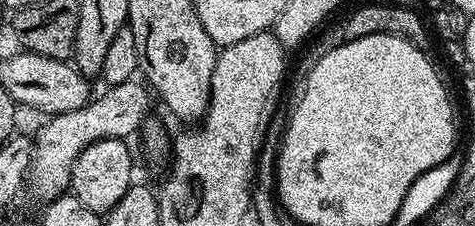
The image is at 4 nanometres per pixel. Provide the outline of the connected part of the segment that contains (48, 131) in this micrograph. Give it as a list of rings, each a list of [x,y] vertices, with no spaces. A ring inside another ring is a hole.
[[[134,79],[110,85],[104,91],[106,93],[102,97],[94,96],[75,111],[50,116],[46,120],[49,122],[38,131],[37,141],[35,137],[32,142],[31,189],[33,185],[33,193],[41,203],[54,201],[70,188],[75,163],[88,145],[106,141],[111,137],[129,139],[137,128],[137,132],[142,128],[146,120],[145,112],[149,109],[151,93],[140,80]]]

